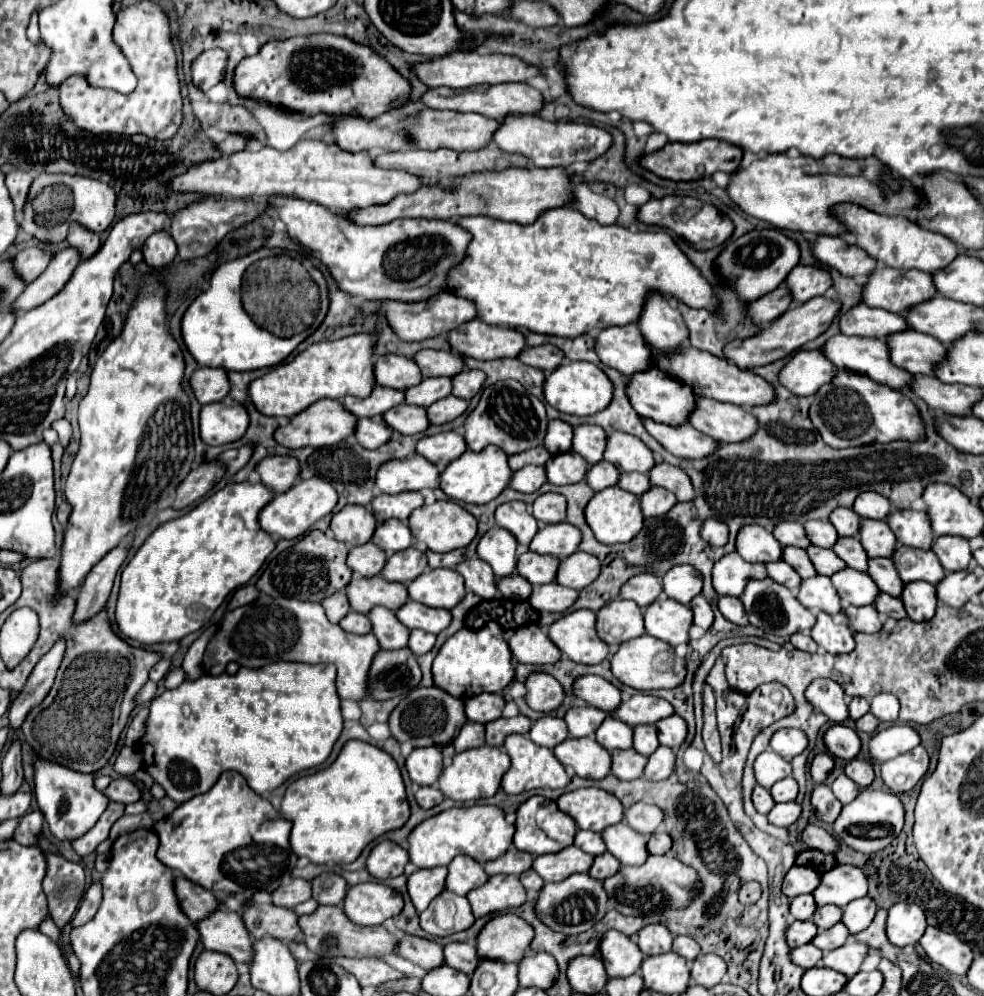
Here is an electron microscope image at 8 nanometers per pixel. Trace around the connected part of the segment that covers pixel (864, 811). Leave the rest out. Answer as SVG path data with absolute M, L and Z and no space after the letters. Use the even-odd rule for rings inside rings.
M871 789L861 791L855 801L845 805L833 825L835 837L861 853L875 853L885 849L901 833L901 829L903 829L903 805L899 797L889 791L871 791Z

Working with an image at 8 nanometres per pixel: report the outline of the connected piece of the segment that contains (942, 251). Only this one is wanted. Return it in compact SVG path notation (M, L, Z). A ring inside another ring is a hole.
M837 205L835 207L837 217L847 225L849 233L855 237L855 245L865 249L871 257L875 257L879 263L885 263L893 269L921 269L921 271L939 271L945 269L957 255L959 249L953 241L943 237L941 233L933 233L929 229L919 227L917 223L901 217L889 217L879 215L873 211L865 211L859 205Z

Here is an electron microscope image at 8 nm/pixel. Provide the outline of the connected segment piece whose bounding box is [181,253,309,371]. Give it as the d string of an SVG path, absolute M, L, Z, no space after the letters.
M251 253L219 265L211 277L211 287L193 301L183 317L183 341L201 367L223 367L227 371L273 367L289 357L297 345L309 337L309 333L301 333L291 339L277 339L275 335L269 335L265 329L257 327L253 319L245 315L241 303L241 279L255 257L257 253Z

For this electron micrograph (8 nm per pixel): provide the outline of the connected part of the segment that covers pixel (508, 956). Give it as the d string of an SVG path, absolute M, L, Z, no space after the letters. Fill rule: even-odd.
M501 913L493 917L477 937L477 951L481 959L513 961L525 957L535 931L529 923L513 913Z

